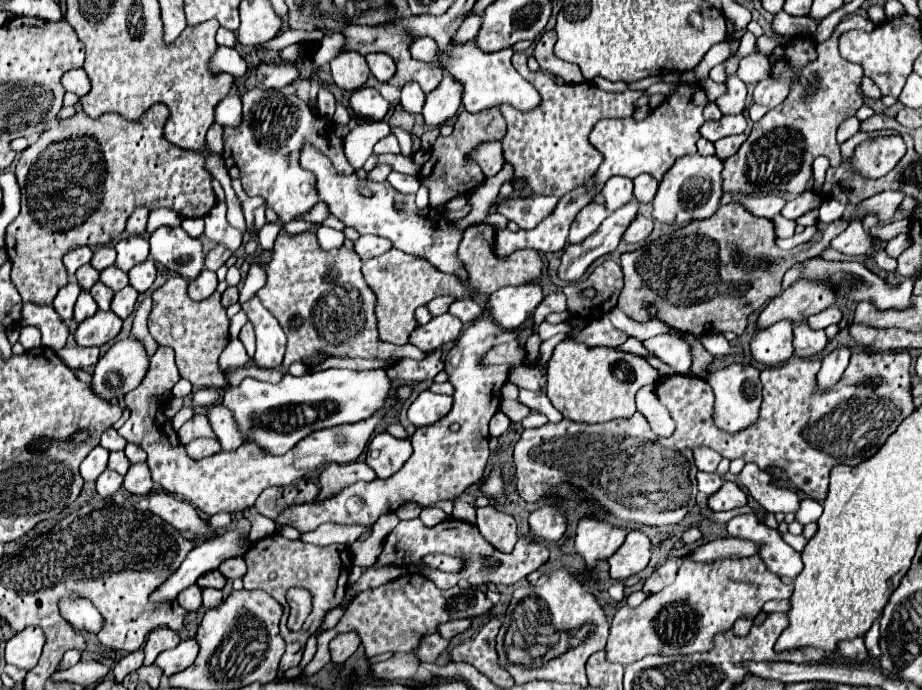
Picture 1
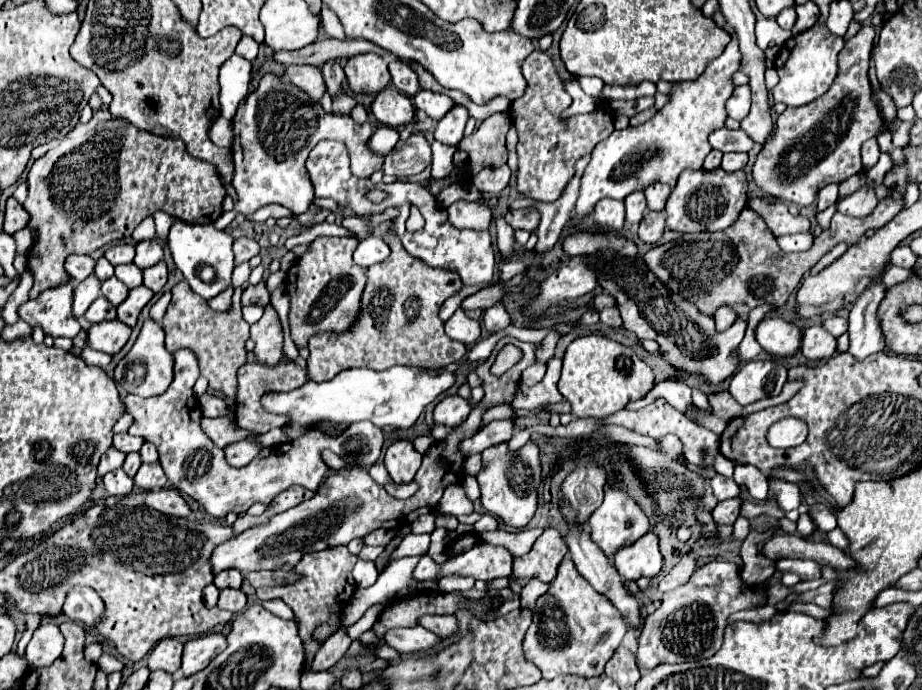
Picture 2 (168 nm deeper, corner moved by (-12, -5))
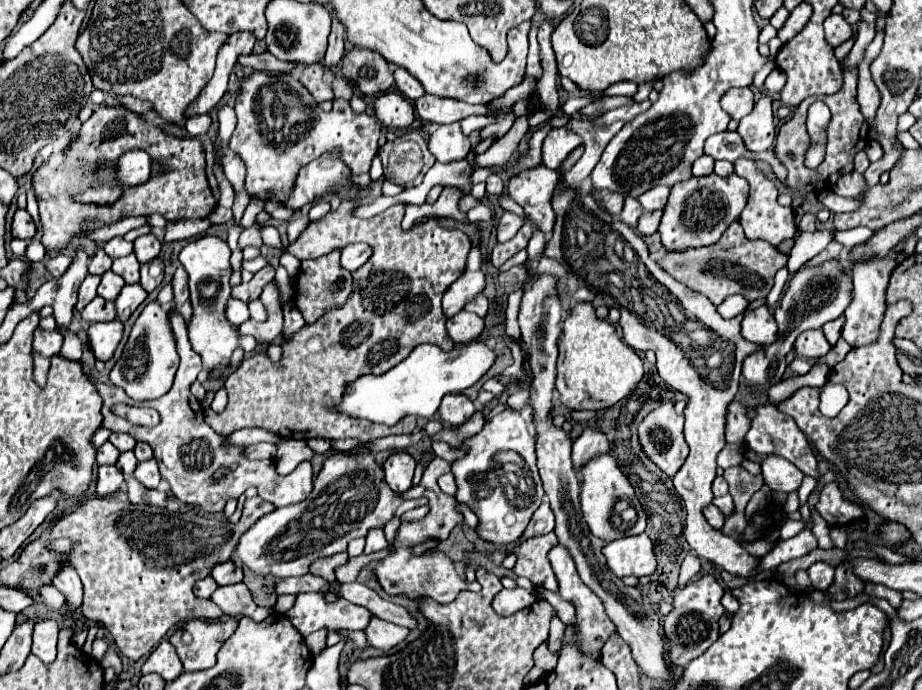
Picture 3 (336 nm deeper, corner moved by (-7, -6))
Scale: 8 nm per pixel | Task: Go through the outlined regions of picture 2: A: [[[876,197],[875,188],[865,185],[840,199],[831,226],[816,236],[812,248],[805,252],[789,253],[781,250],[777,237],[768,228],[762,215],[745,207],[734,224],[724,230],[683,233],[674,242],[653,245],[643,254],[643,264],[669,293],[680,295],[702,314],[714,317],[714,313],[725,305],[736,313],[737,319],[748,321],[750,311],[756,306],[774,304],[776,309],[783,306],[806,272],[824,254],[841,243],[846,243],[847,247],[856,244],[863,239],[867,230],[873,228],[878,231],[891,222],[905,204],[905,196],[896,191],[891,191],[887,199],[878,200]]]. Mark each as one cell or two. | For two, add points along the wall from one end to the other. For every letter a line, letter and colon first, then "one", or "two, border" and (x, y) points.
A: two, border (879, 200), (874, 209), (863, 217), (846, 216), (843, 213), (837, 213)

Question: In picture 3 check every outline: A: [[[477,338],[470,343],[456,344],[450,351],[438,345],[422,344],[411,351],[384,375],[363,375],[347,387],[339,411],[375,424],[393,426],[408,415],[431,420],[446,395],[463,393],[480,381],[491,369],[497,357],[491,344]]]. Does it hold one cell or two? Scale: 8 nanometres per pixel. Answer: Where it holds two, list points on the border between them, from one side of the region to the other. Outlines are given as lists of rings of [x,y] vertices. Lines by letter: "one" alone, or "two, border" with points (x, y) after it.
A: one

